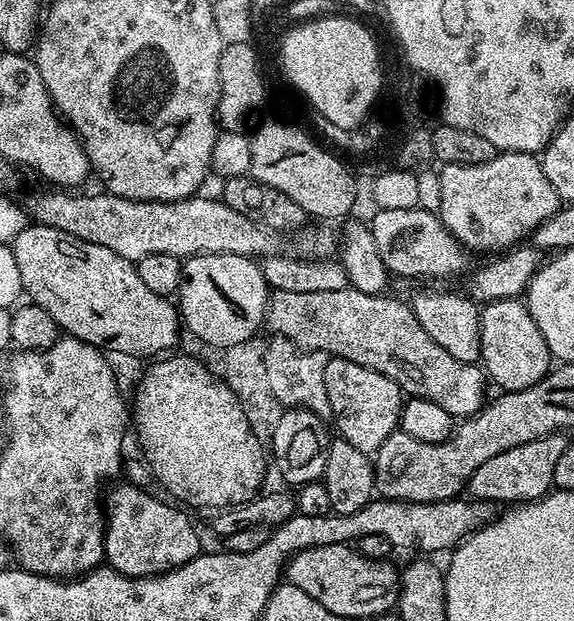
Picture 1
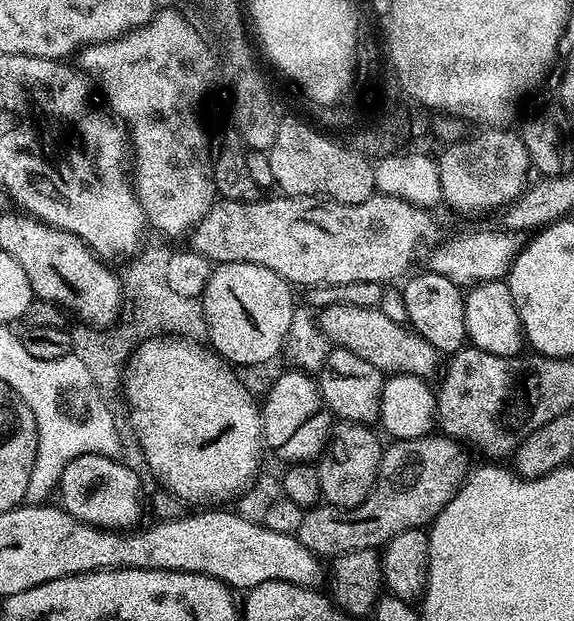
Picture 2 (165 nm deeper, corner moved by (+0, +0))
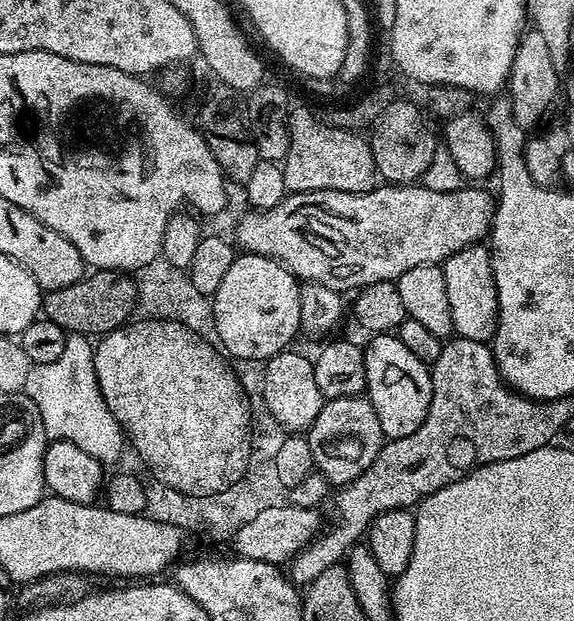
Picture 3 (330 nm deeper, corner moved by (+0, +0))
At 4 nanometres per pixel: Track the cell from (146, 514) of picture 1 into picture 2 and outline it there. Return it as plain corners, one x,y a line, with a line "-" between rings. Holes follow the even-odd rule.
82,454
62,470
58,487
59,503
65,512
84,524
117,533
135,529
140,515
146,512
145,505
144,508
140,505
140,474
137,469
127,468
119,459

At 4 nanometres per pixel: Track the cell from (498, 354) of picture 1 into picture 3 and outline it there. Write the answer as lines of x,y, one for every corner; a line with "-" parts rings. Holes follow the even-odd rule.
483,243
471,244
445,260
446,294
450,298
450,318
456,336
470,338
474,342
488,342
496,334
500,307
496,283
492,273
492,253

